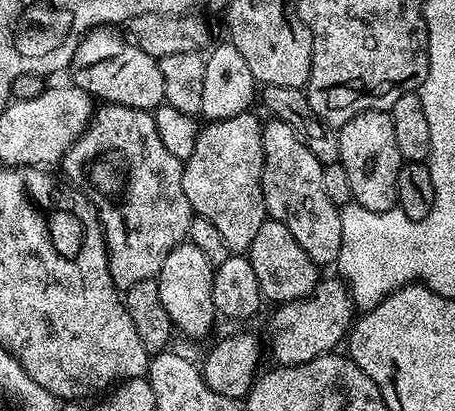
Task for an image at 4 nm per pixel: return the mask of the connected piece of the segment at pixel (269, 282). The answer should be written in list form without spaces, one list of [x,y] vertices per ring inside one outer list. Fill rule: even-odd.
[[[268,217],[245,254],[253,265],[257,285],[268,304],[280,305],[304,299],[313,293],[321,280],[320,268],[309,257],[309,253],[297,245],[297,237],[293,237],[293,233],[289,233],[289,229],[285,229],[285,225],[276,219]]]

